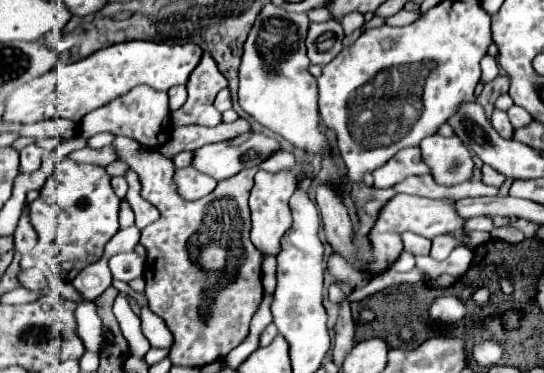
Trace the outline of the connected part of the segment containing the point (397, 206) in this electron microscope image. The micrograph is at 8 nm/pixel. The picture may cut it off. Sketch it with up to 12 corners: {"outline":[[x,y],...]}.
{"outline":[[390,199],[370,231],[380,273],[402,251],[404,231],[432,239],[462,229],[454,199]]}

